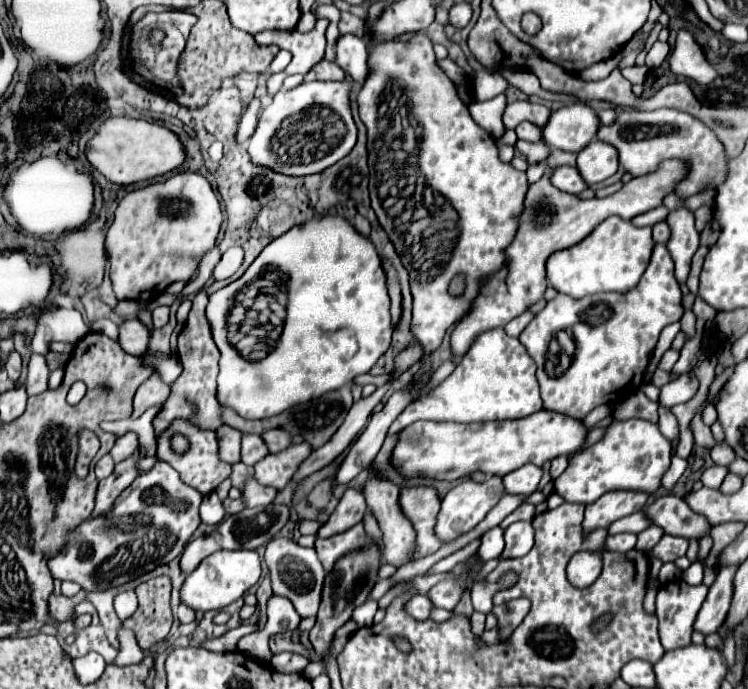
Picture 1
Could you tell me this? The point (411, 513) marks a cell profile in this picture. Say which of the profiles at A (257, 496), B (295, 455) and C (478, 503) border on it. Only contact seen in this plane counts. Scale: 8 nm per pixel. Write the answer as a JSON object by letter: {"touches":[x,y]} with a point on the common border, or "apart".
{"A":"apart","B":"apart","C":{"touches":[436,523]}}

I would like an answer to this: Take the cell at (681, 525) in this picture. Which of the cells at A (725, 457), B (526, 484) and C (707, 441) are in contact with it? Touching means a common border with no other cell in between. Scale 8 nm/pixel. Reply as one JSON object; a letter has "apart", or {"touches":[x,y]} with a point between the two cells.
{"A":"apart","B":"apart","C":"apart"}

